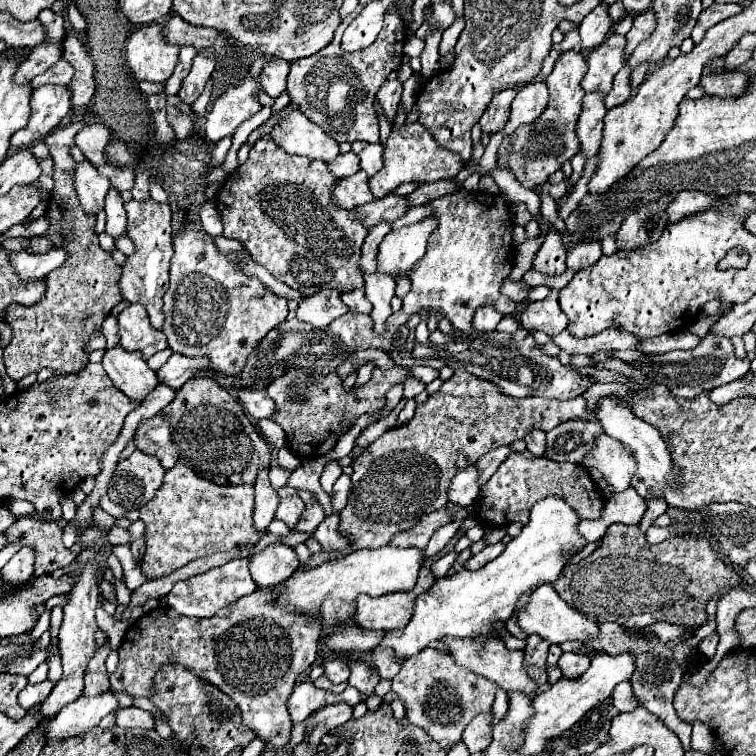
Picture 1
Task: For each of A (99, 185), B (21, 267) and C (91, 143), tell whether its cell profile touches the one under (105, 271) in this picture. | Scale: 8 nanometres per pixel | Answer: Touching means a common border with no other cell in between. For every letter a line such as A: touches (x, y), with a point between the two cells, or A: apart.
A: touches (77, 196)
B: touches (62, 263)
C: touches (77, 134)

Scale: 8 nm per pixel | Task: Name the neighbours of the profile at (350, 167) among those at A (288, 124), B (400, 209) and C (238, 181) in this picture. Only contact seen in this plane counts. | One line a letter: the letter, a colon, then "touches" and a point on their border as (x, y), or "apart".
A: touches (333, 158)
B: apart
C: touches (331, 171)

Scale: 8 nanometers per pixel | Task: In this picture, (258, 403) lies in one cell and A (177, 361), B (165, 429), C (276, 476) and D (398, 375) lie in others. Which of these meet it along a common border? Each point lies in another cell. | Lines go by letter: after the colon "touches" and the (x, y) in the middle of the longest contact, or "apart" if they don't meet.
A: apart
B: touches (243, 408)
C: apart
D: touches (273, 401)

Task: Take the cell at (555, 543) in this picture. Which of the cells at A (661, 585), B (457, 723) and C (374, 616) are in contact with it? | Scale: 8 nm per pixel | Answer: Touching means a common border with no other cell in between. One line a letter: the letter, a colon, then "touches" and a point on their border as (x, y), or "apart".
A: touches (560, 571)
B: touches (416, 653)
C: touches (413, 608)

